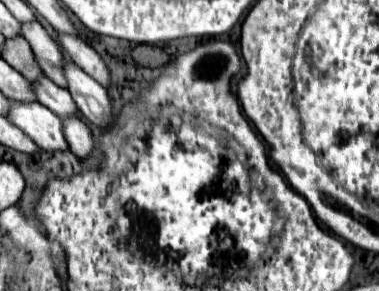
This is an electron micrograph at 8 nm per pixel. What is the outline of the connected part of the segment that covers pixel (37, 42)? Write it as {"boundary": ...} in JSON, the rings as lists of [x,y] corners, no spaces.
{"boundary":[[[38,21],[22,23],[20,31],[22,31],[22,37],[30,43],[34,59],[40,65],[42,73],[48,79],[52,79],[56,85],[66,87],[66,79],[64,79],[64,73],[62,73],[64,53],[60,49],[60,45],[56,45],[56,41],[44,31],[44,27]]]}

